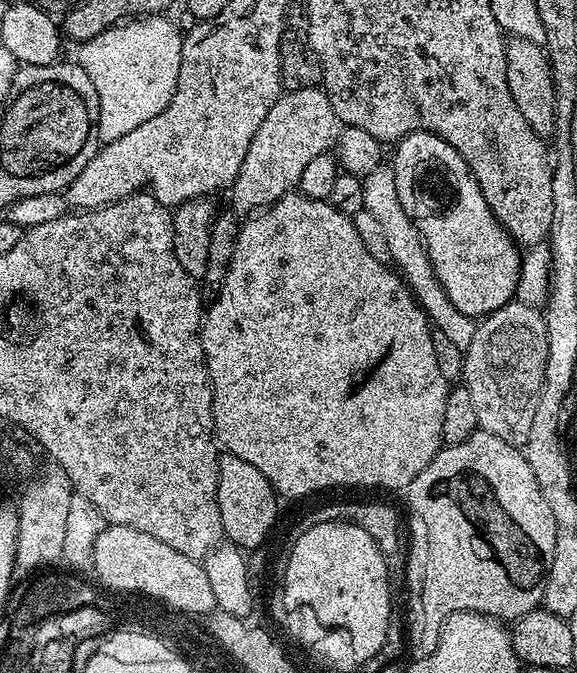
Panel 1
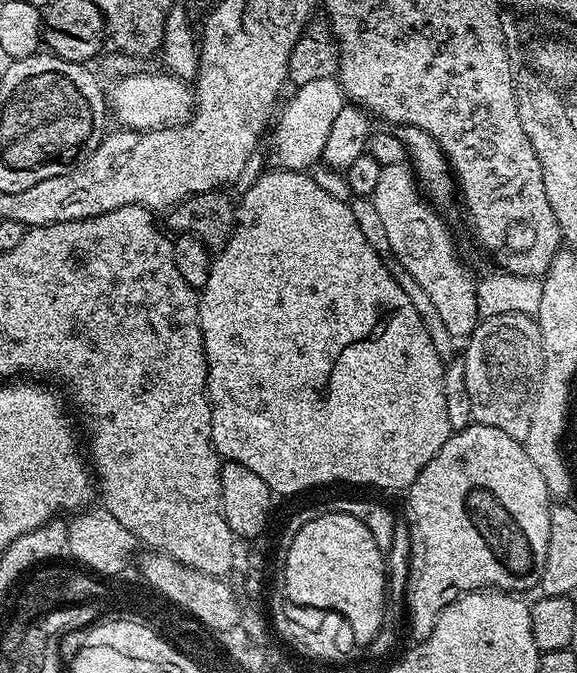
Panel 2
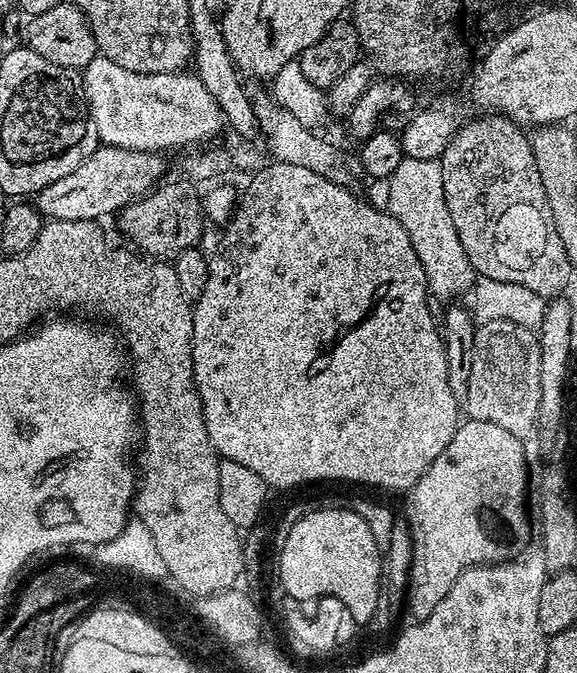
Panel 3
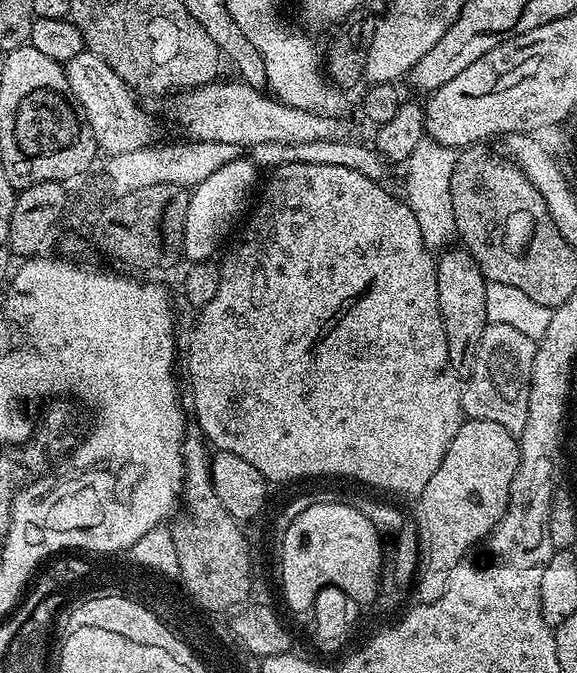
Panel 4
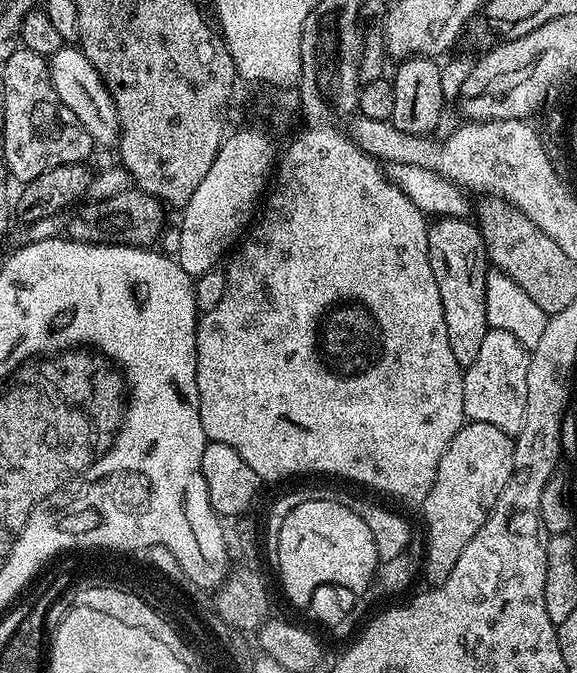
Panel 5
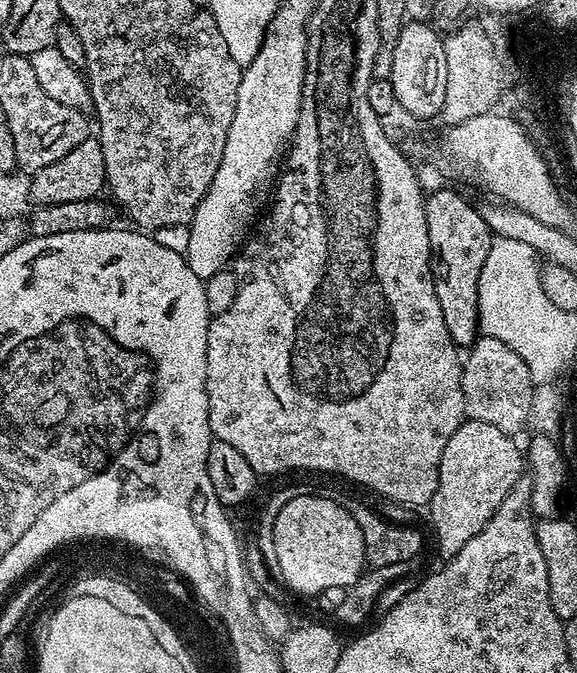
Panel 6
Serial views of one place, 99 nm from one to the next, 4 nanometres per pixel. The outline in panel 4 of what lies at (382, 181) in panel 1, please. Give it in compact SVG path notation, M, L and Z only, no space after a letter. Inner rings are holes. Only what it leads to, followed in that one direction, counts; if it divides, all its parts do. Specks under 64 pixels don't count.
M425 138L418 142L418 146L414 146L414 154L410 154L406 161L408 177L404 180L403 195L414 218L418 220L424 244L430 250L443 249L456 231L454 206L450 202L450 174L456 165L456 158L457 153L453 149Z

